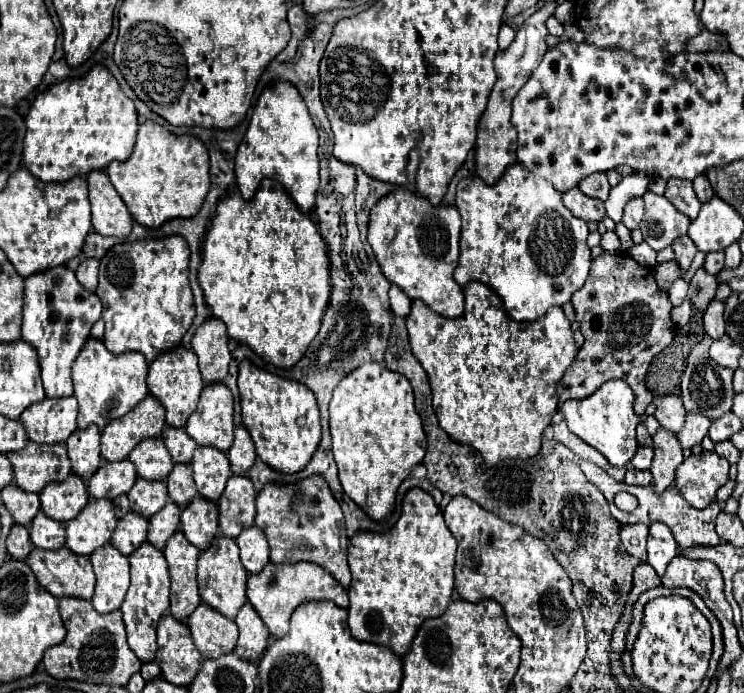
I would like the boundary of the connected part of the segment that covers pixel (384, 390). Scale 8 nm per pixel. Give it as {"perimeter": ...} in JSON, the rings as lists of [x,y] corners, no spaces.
{"perimeter":[[[373,362],[365,364],[353,370],[353,374],[345,376],[337,384],[329,404],[329,412],[331,412],[329,424],[333,436],[333,456],[339,468],[339,480],[345,494],[353,502],[357,502],[357,506],[361,506],[361,510],[365,510],[365,514],[369,514],[373,520],[385,518],[395,508],[397,488],[411,474],[411,470],[417,464],[421,464],[427,450],[423,424],[413,404],[411,382],[403,374],[391,372],[381,364],[373,364]]]}

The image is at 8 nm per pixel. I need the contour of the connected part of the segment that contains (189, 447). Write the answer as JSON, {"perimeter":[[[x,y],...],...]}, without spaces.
{"perimeter":[[[167,426],[163,442],[165,442],[167,450],[171,452],[175,464],[189,464],[191,458],[193,458],[193,452],[197,448],[197,444],[193,442],[193,438],[189,438],[189,434],[183,428],[177,430],[177,428]]]}

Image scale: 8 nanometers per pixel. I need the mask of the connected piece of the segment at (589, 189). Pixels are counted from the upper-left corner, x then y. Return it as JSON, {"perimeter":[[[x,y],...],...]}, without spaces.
{"perimeter":[[[595,172],[591,176],[587,176],[585,180],[579,182],[579,190],[585,194],[585,196],[591,196],[591,198],[597,198],[601,202],[607,200],[609,196],[609,182],[607,182],[607,174],[605,172]]]}

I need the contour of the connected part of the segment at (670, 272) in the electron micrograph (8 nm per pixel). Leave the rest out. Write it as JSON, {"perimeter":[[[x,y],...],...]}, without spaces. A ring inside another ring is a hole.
{"perimeter":[[[663,262],[663,264],[659,264],[659,266],[655,268],[655,282],[657,282],[659,290],[667,292],[669,286],[671,286],[677,278],[681,278],[681,274],[683,274],[683,270],[677,266],[677,262]]]}

